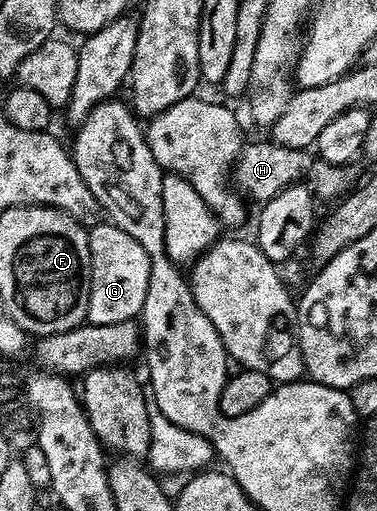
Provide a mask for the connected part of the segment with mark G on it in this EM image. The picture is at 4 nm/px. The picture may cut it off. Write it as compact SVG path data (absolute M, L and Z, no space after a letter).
M113 223L89 226L90 290L86 321L92 325L134 321L148 304L148 275L150 256L128 231Z

